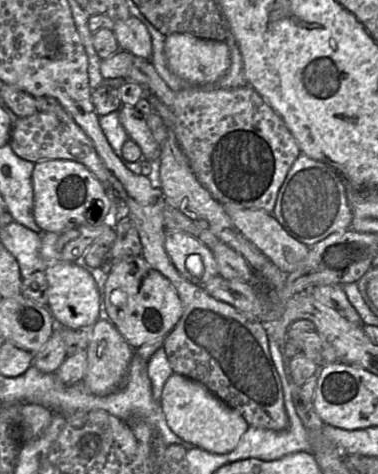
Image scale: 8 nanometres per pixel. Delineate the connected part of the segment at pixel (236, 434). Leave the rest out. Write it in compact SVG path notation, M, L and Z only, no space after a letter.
M177 373L165 382L160 405L168 426L178 437L210 453L225 454L234 450L249 428L235 409L222 402L205 385Z

